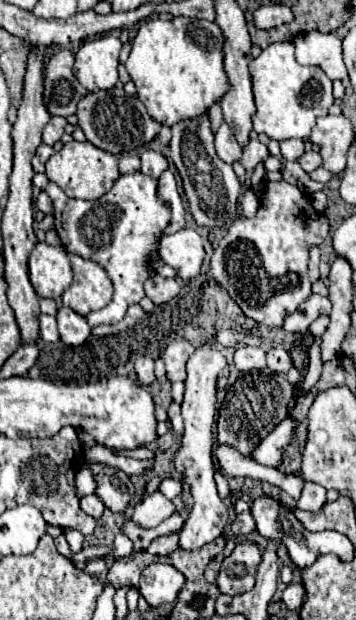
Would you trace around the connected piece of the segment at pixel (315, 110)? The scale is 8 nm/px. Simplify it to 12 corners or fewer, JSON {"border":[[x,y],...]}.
{"border":[[294,43],[250,63],[254,131],[310,137],[328,115],[332,81],[300,65]]}

